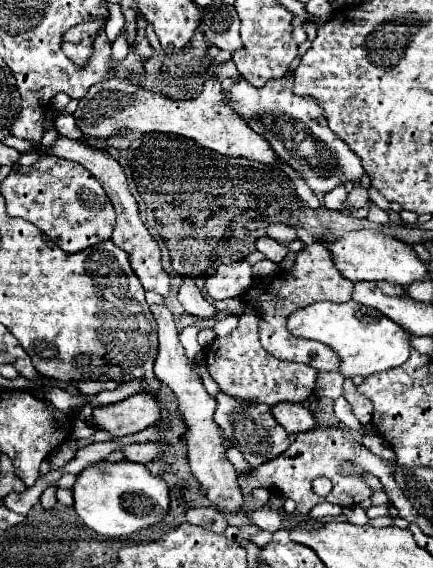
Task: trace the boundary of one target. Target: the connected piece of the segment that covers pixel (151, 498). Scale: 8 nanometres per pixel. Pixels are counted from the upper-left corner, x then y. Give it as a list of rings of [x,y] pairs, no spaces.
[[[101,462],[77,474],[73,508],[85,526],[101,536],[117,538],[141,532],[161,522],[169,512],[169,488],[161,476],[153,476],[145,464]]]

